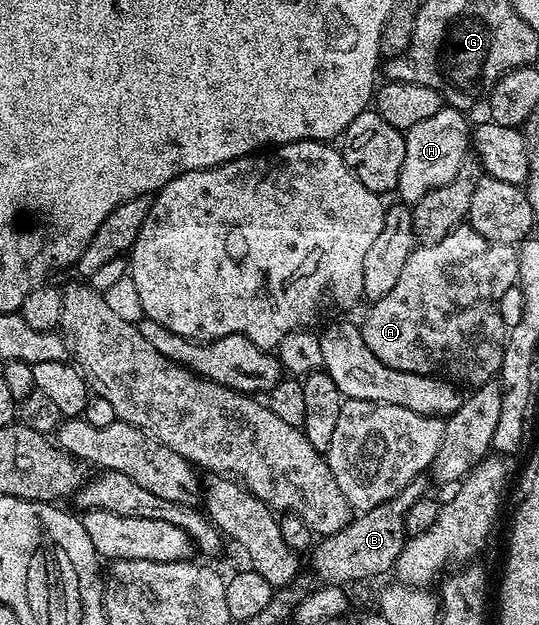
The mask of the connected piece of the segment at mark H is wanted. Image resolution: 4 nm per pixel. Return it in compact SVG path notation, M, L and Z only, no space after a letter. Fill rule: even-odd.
M441 107L430 119L422 119L422 123L414 123L414 127L406 130L402 169L395 187L401 202L414 203L458 175L466 161L464 152L467 154L470 149L470 125L464 122L464 117L459 109Z

